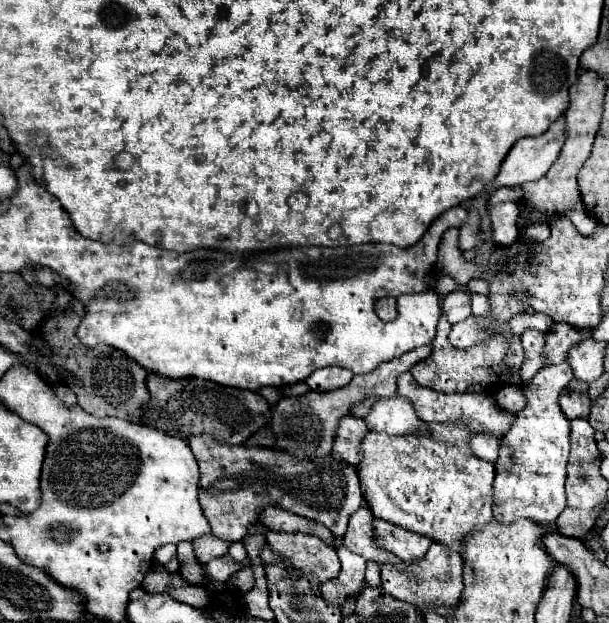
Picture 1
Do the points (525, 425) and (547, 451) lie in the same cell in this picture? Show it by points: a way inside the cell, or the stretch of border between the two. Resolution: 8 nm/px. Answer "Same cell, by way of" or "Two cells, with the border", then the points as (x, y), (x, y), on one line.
Same cell, by way of (536, 436)

